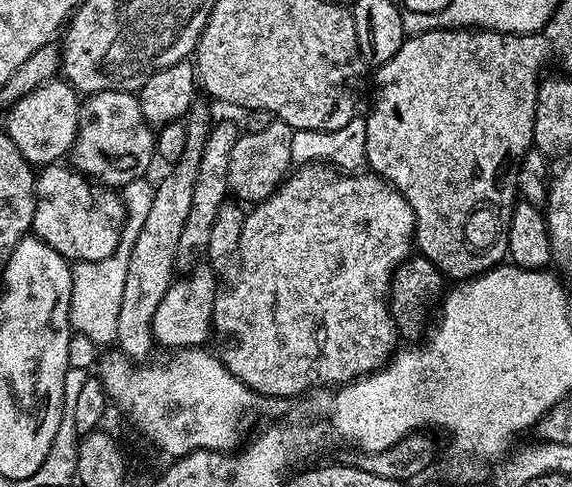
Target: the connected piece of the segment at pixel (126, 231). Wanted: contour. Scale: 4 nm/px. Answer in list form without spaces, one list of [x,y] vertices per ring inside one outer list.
[[[145,177],[137,178],[121,187],[120,197],[126,204],[126,221],[122,224],[122,235],[118,247],[99,262],[74,262],[72,276],[72,296],[70,297],[70,325],[75,335],[83,334],[90,342],[102,348],[110,348],[118,341],[116,323],[120,320],[120,300],[124,300],[124,276],[128,276],[128,262],[136,240],[140,236],[140,228],[144,228],[144,220],[152,209],[154,186],[146,183]]]

